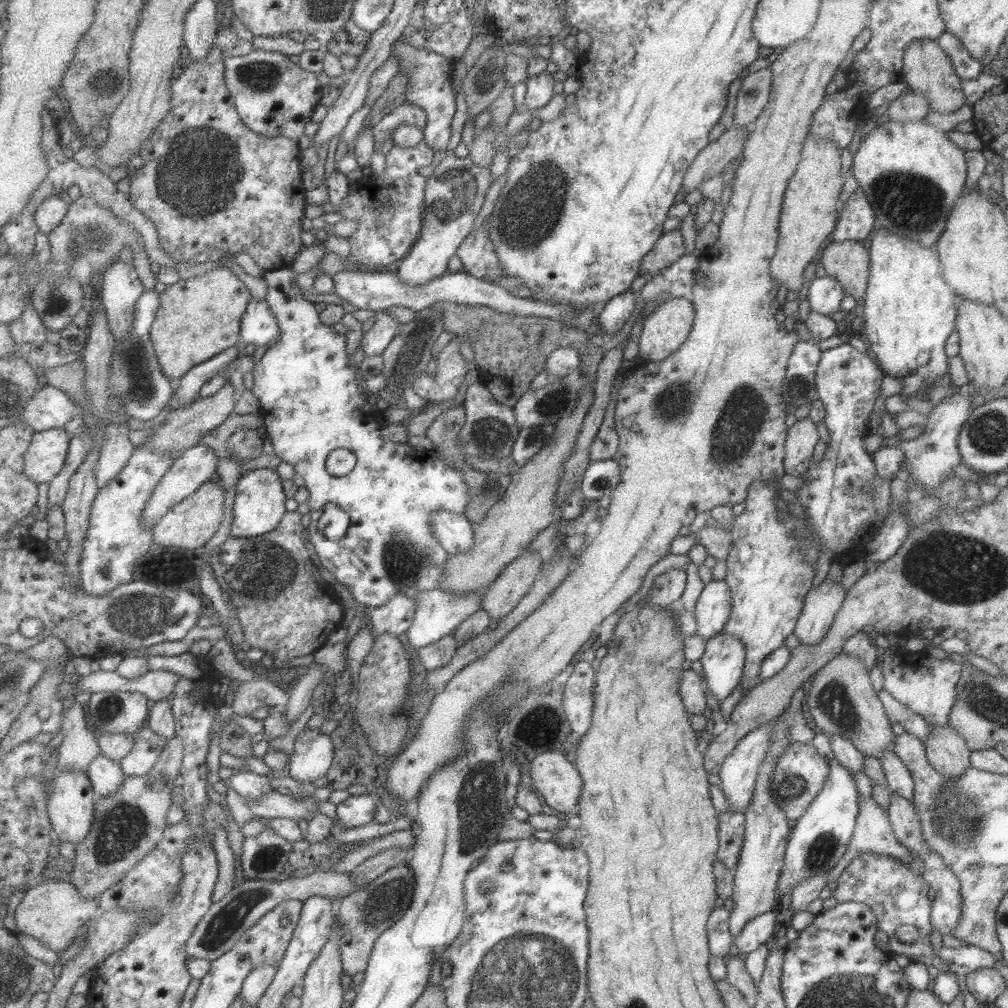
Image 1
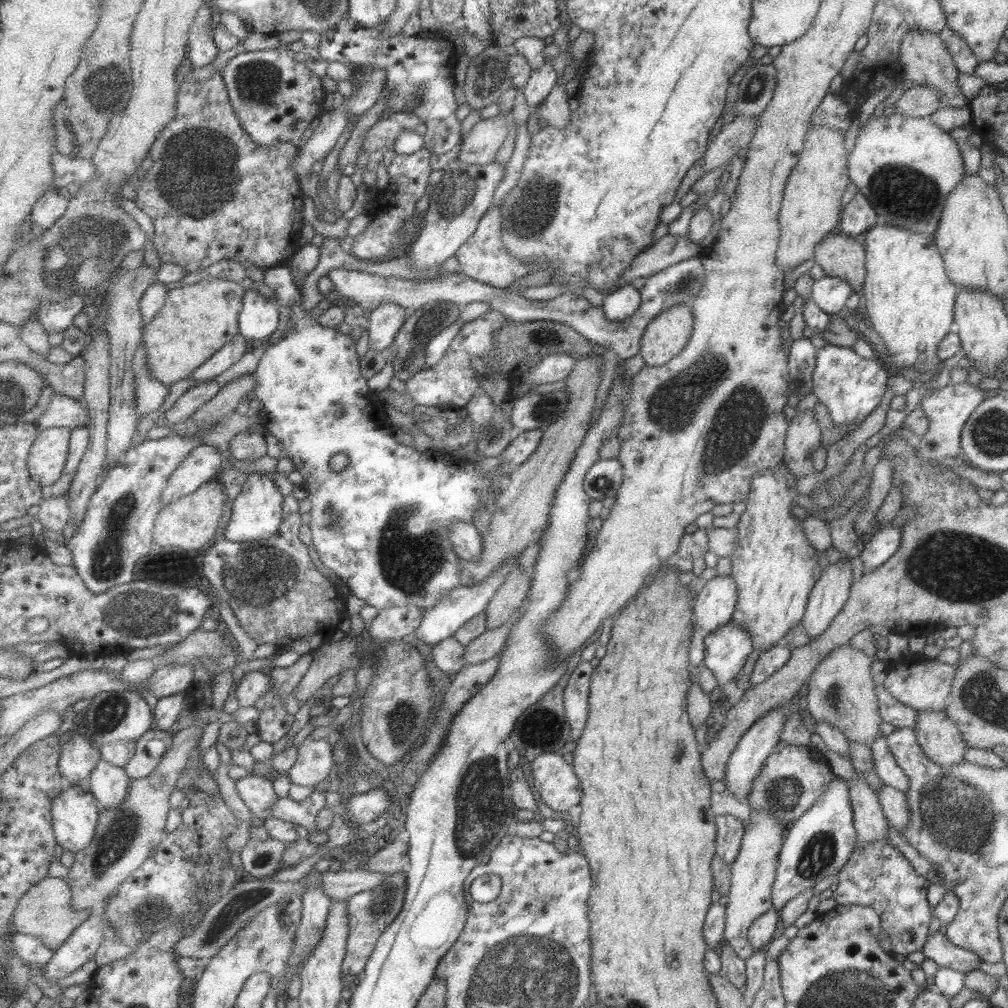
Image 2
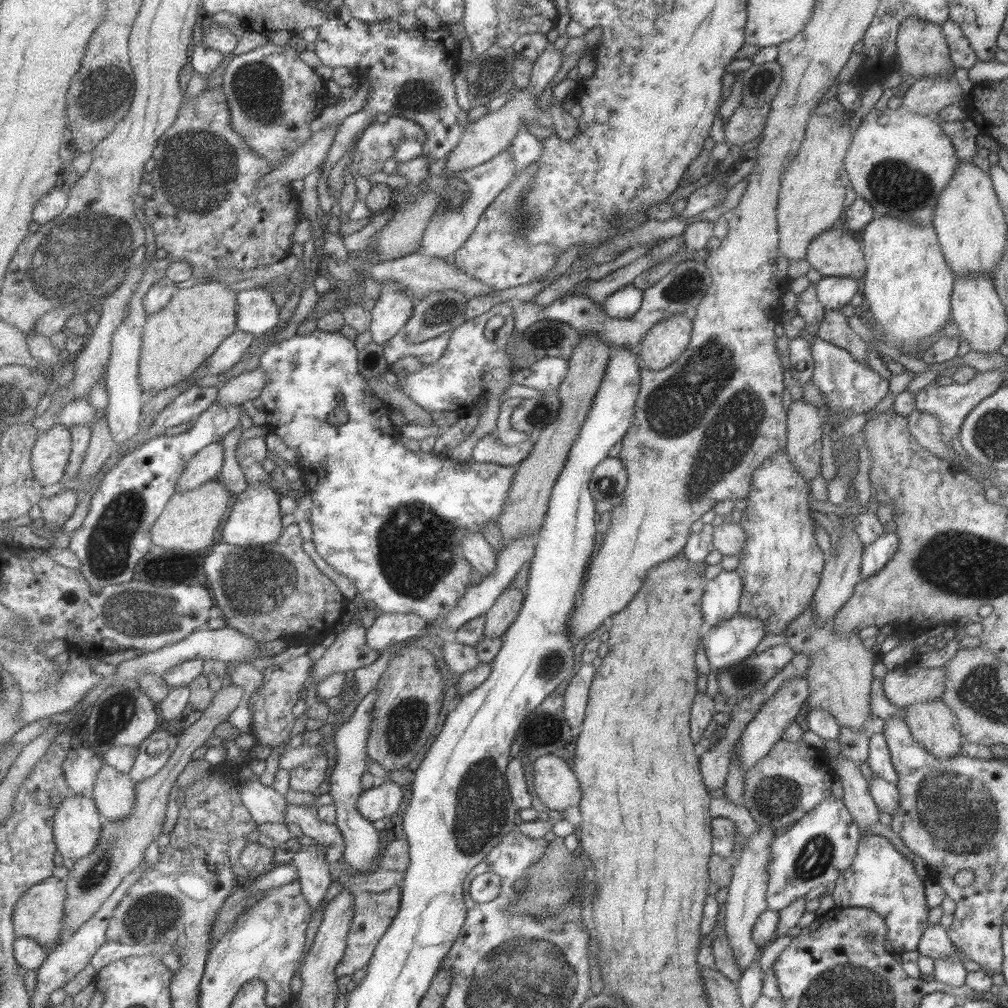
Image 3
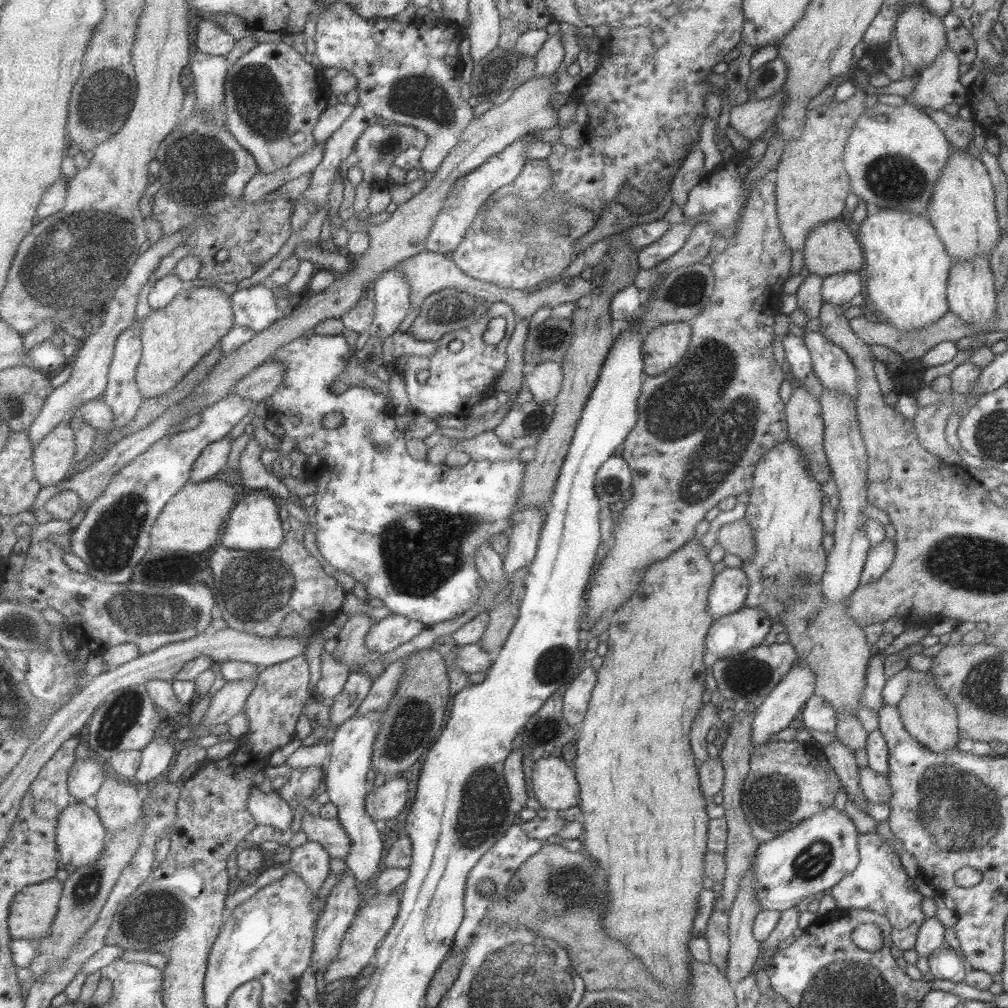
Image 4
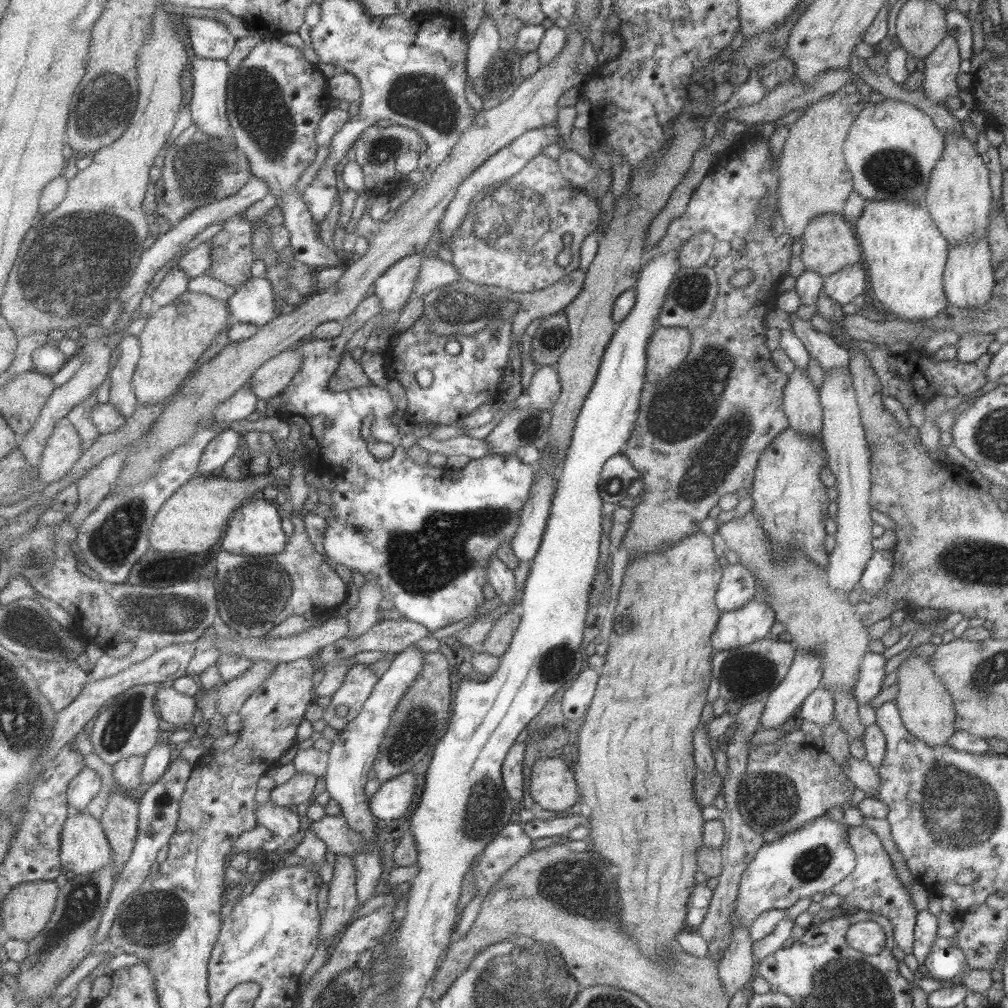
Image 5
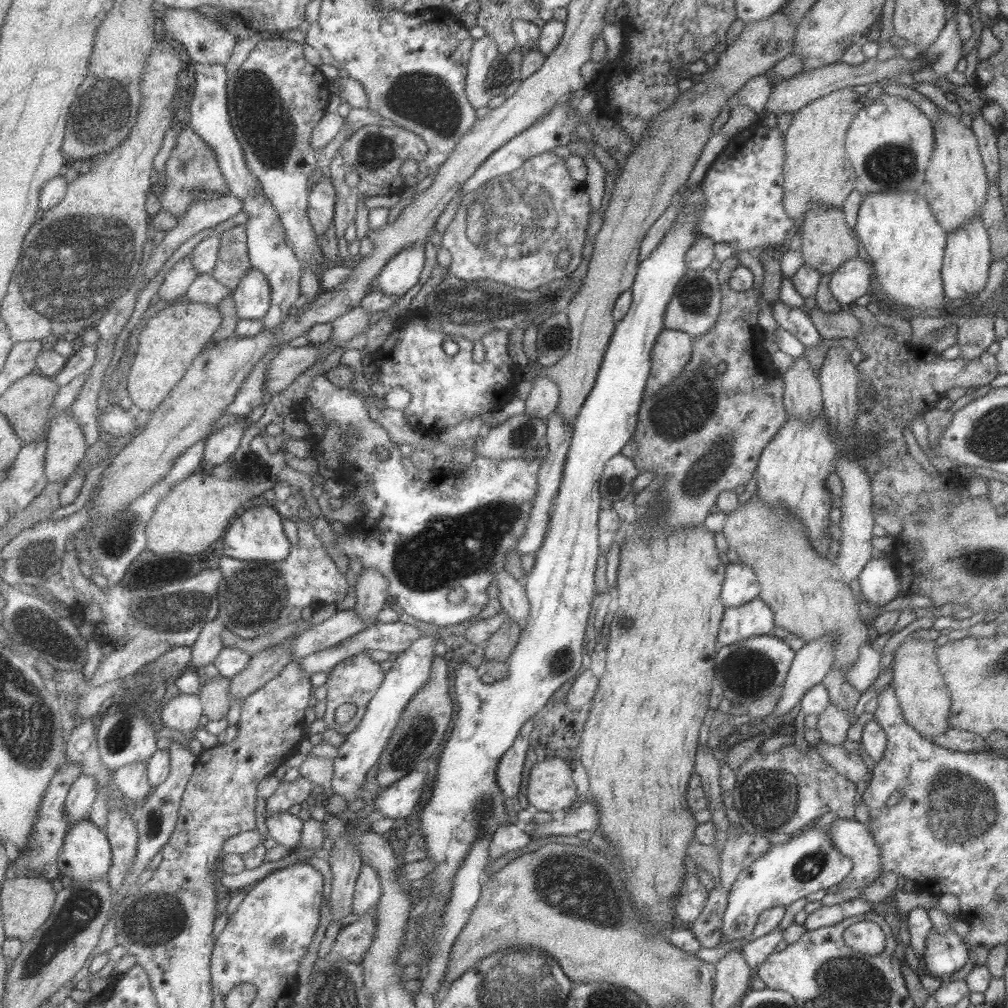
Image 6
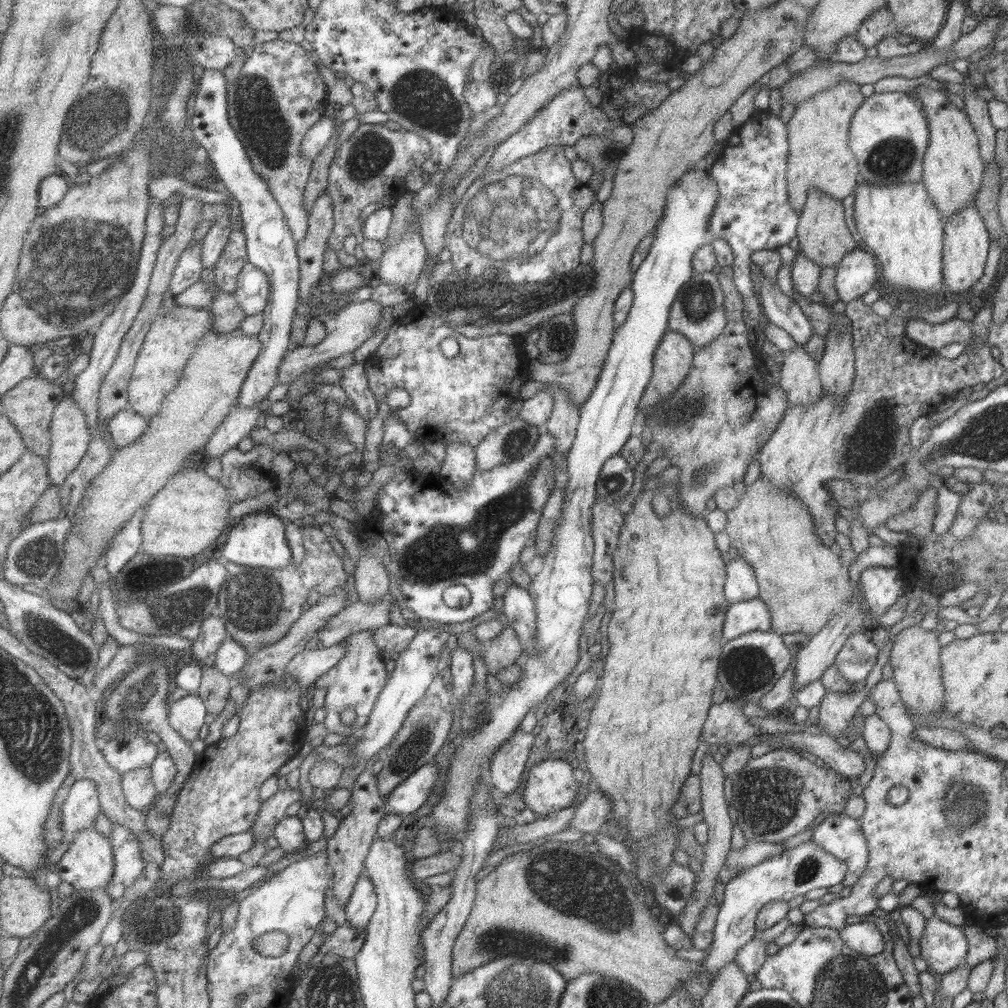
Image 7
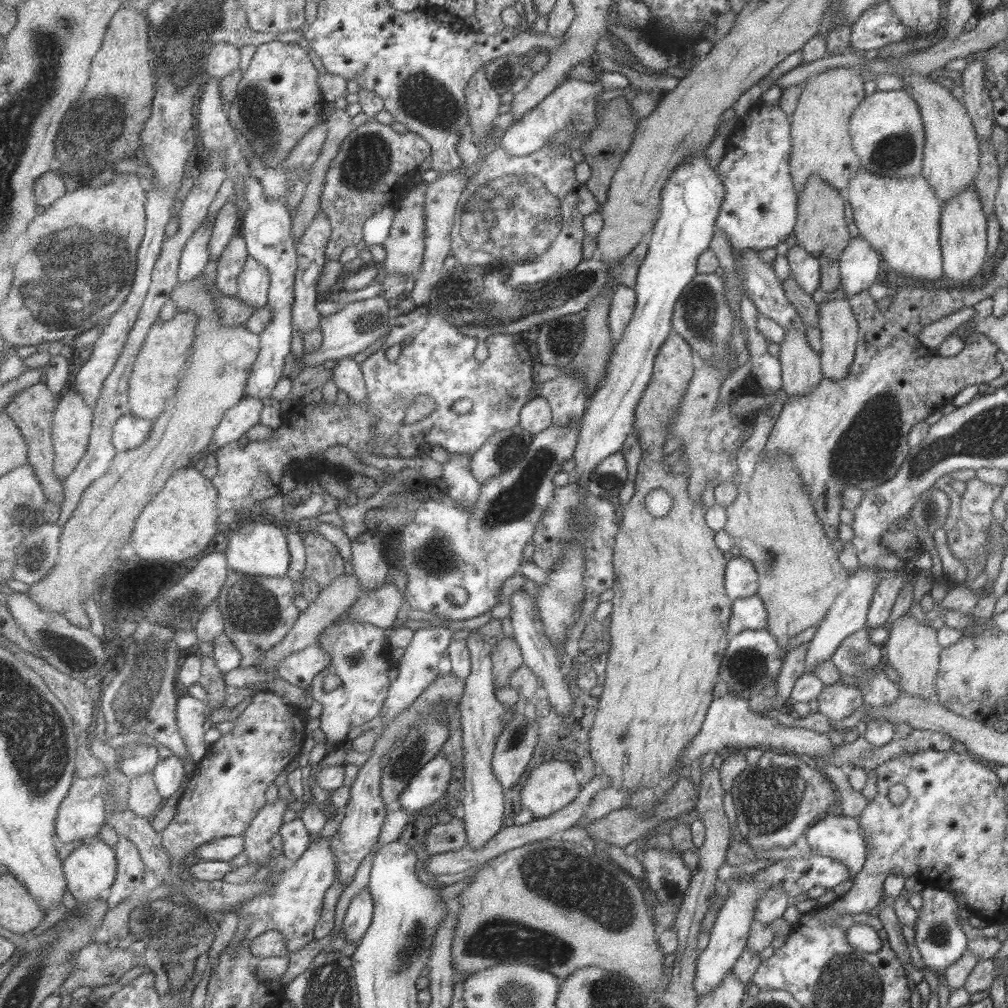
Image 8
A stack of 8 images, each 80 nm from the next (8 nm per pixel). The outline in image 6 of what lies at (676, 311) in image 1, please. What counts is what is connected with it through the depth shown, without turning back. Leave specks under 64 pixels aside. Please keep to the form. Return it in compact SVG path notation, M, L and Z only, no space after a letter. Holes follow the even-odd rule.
M661 329L650 356L649 377L644 390L653 395L679 377L692 353L693 339L684 332Z

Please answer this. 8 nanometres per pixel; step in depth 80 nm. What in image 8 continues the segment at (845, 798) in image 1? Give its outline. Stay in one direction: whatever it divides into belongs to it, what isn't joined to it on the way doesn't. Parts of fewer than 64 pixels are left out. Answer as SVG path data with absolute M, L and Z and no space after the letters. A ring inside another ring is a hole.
M809 852L803 857L773 862L773 865L749 875L751 879L743 879L743 881L735 883L730 882L728 884L729 897L724 900L723 905L718 910L713 928L708 932L707 946L700 951L696 960L692 988L697 995L697 999L721 985L721 981L727 977L727 973L732 972L733 965L745 949L747 934L749 934L751 922L754 920L755 902L769 888L779 888L779 892L785 892L785 896L792 900L799 894L807 893L814 886L831 889L841 881L847 881L848 875L847 868L839 861Z

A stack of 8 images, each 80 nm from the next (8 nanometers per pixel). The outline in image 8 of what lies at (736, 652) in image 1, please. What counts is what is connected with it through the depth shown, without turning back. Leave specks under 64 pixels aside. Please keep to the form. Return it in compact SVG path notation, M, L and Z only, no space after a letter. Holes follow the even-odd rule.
M757 593L732 601L727 627L729 637L741 631L765 628L766 610Z

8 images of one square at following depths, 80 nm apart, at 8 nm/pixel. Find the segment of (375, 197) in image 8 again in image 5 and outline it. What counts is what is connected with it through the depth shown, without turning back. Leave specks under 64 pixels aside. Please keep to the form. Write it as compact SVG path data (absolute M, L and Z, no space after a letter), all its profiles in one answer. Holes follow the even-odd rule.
M375 124L366 128L360 134L356 143L350 148L348 154L343 157L343 162L338 162L338 196L340 196L341 208L343 208L338 224L342 228L345 228L349 224L349 220L353 218L353 210L355 210L355 194L349 194L349 187L342 177L349 162L357 162L363 168L366 180L366 187L363 191L369 196L377 198L380 195L392 195L400 190L401 184L399 178L397 178L398 170L396 166L397 160L402 154L406 152L418 152L423 156L428 148L429 146L423 135L412 128L399 124L391 124L388 127L381 127Z

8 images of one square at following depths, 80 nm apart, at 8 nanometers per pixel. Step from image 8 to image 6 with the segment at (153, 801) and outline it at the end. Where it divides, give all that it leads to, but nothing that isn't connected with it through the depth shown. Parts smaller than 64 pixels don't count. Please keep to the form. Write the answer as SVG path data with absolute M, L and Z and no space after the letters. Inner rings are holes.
M147 762L126 764L115 771L115 774L118 788L133 802L145 801L154 792L155 787L149 782Z

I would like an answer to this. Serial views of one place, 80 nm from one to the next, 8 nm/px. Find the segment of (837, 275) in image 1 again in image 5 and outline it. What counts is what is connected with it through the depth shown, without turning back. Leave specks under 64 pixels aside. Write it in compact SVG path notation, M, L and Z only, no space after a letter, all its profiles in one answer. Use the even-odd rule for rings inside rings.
M825 213L811 217L803 229L801 238L803 241L799 256L804 268L812 270L824 278L844 266L857 263L859 260L861 247L852 225L843 220L841 213Z

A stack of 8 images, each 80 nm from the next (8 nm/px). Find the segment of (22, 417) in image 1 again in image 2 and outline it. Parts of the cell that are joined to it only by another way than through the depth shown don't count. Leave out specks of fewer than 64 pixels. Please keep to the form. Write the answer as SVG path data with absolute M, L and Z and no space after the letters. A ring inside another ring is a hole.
M55 392L49 404L35 424L42 429L51 429L55 427L66 427L72 430L87 425L91 421L90 412L85 401L75 400Z

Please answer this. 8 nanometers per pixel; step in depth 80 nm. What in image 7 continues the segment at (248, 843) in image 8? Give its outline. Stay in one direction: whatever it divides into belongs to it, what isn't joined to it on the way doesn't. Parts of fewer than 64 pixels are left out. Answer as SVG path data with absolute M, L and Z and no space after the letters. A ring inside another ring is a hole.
M280 788L272 797L269 797L262 804L262 810L253 828L257 841L266 841L270 835L273 835L278 823L287 816L287 808L297 801L301 801L299 788Z

